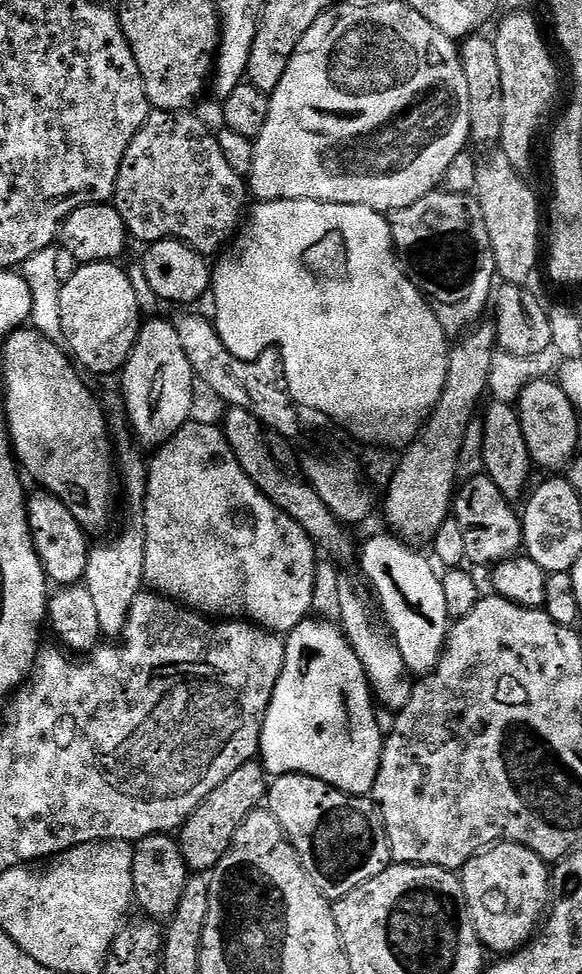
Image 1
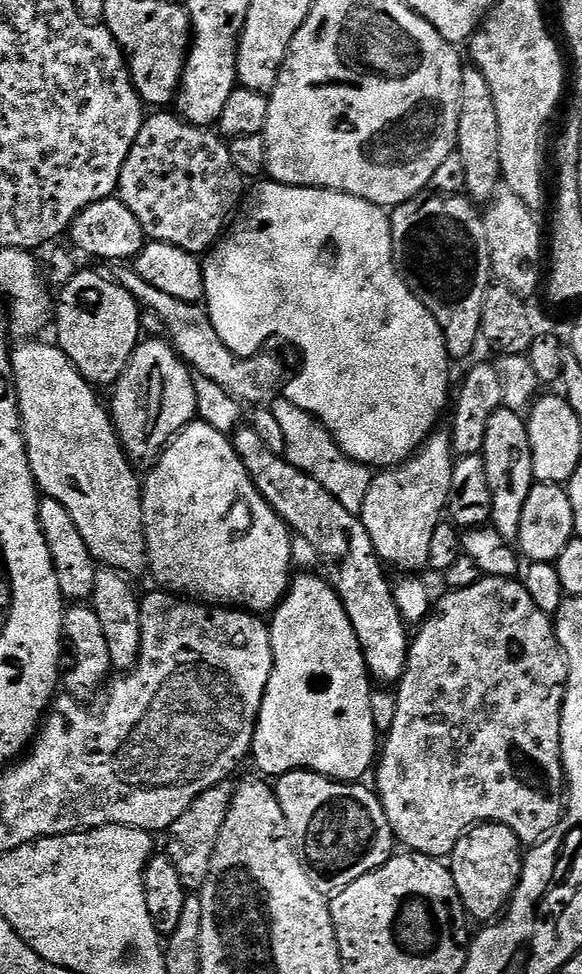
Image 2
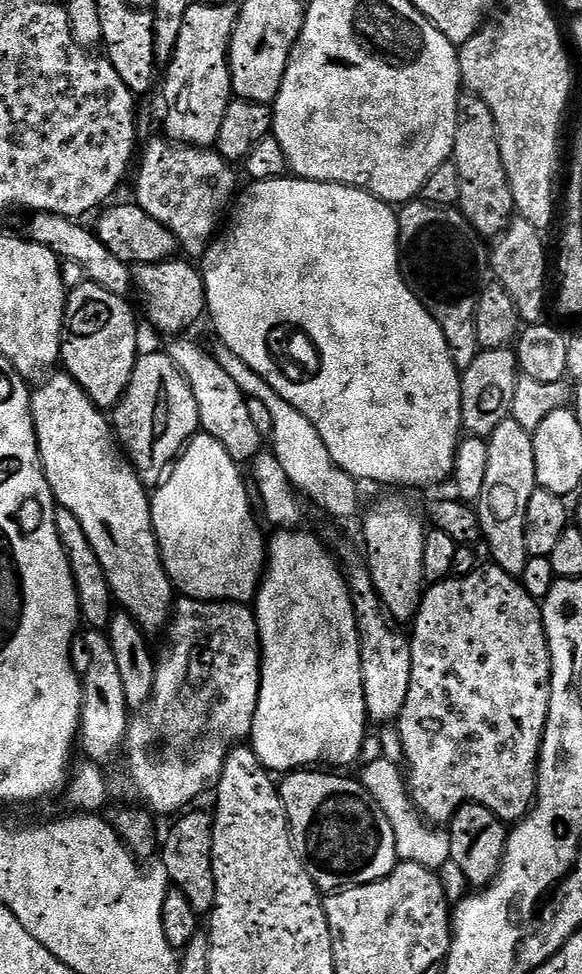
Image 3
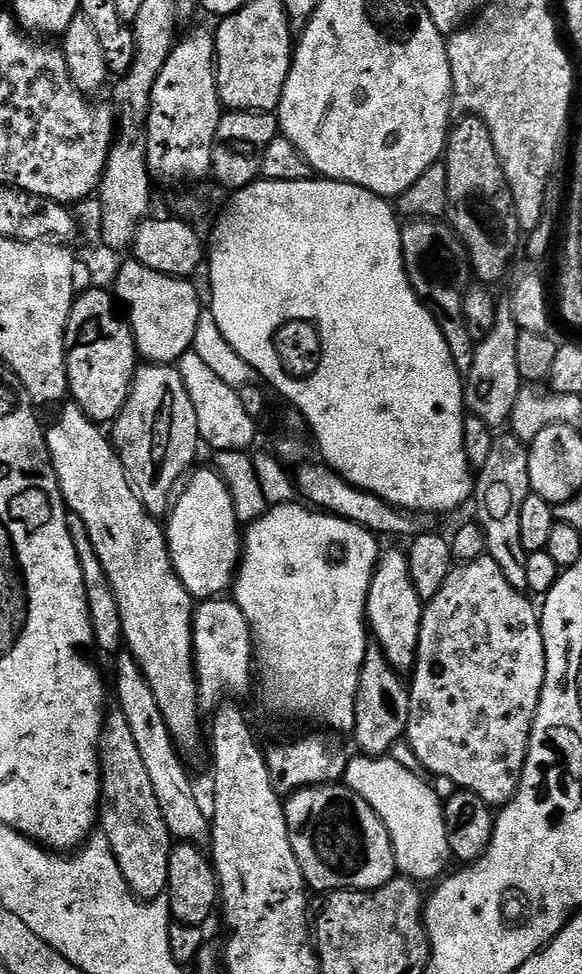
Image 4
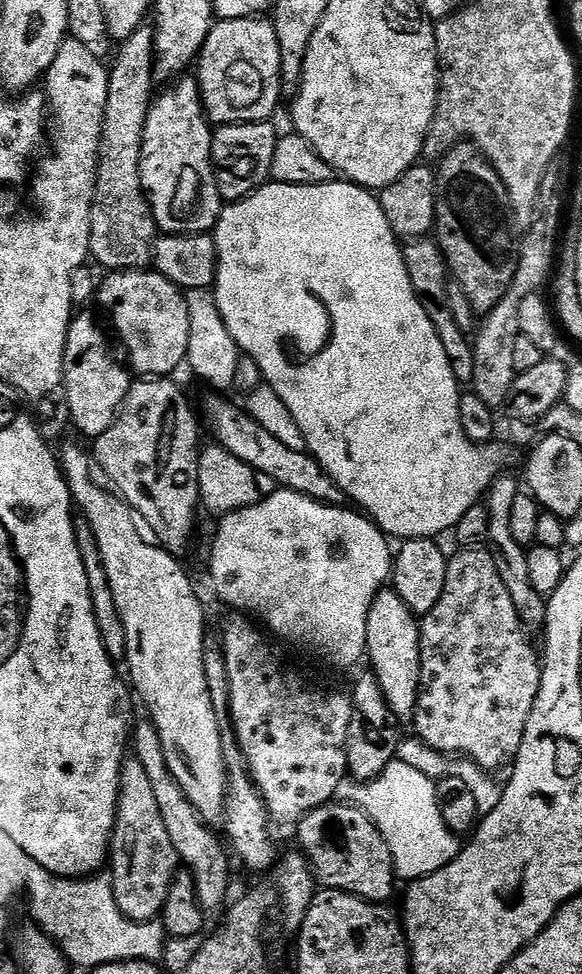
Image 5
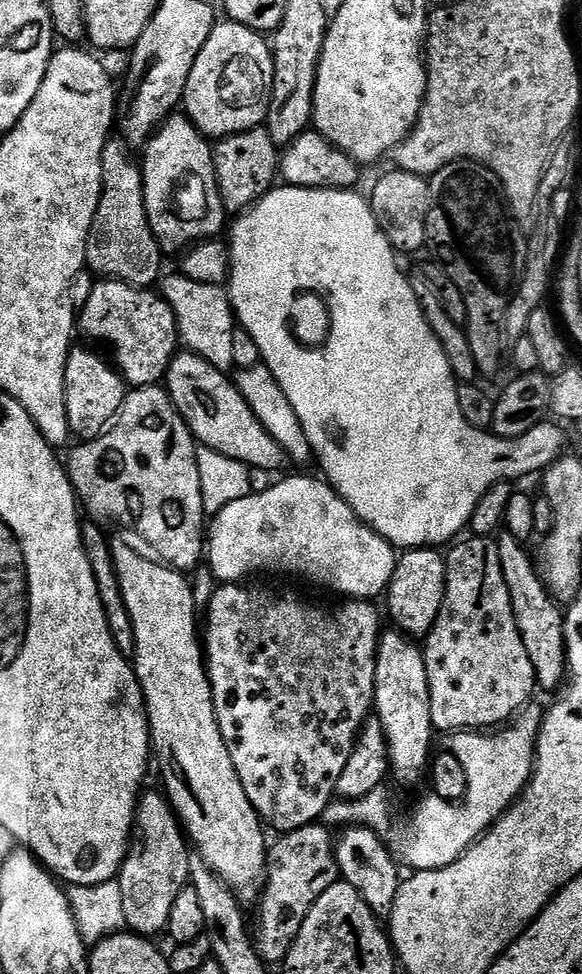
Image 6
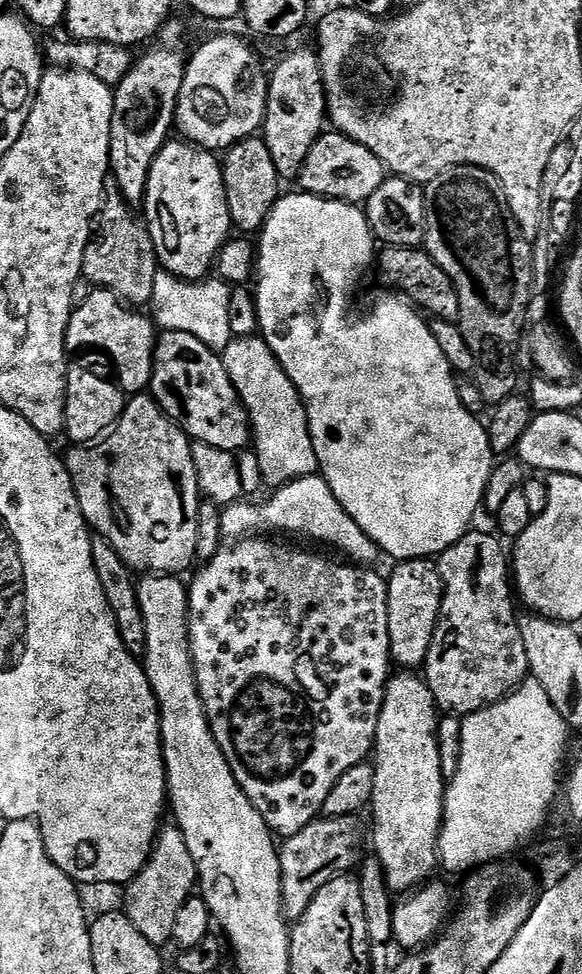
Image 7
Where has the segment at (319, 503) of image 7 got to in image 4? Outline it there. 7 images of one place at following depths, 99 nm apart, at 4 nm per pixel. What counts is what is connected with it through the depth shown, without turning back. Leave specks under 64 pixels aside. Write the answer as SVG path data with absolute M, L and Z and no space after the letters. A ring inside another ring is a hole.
M291 502L269 507L264 516L247 525L242 536L242 559L234 581L234 599L242 614L246 614L246 622L252 631L254 664L258 669L258 684L260 680L260 688L264 691L265 706L276 716L285 716L288 720L313 720L316 724L325 724L328 727L325 729L333 733L348 734L354 726L354 702L358 698L360 667L370 646L370 629L366 623L368 591L372 575L376 572L376 563L380 560L382 545L370 530L341 516L334 516L331 512L313 510L303 503L300 504Z

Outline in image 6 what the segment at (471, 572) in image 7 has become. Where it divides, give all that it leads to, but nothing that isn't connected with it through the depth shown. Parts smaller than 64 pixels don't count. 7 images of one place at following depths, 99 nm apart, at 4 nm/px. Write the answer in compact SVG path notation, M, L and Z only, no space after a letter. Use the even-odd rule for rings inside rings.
M472 534L469 537L469 540L461 539L453 543L452 553L447 553L446 598L431 632L422 644L430 686L432 727L437 733L459 734L507 725L513 717L529 707L531 700L528 699L538 692L534 662L530 662L530 654L526 654L526 642L522 642L522 634L514 618L510 590L506 590L500 545L487 535Z

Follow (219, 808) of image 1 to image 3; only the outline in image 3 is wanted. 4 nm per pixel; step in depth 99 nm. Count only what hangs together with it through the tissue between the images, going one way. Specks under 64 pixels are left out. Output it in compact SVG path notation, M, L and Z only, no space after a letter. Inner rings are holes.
M204 812L183 813L172 824L168 837L163 837L158 856L164 862L171 887L182 893L197 914L211 913L214 906L214 876L212 874L212 816Z

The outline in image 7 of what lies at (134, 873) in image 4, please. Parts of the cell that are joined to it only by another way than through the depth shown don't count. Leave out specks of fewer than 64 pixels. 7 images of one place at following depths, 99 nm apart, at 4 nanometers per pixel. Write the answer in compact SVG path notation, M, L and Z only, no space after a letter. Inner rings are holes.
M164 826L156 834L156 844L152 847L146 866L142 866L139 874L123 889L122 910L128 915L130 922L134 922L137 930L146 937L146 942L168 946L172 944L174 921L178 918L178 910L186 906L186 902L197 888L194 857L190 855L190 846L186 846L182 830L175 826Z

